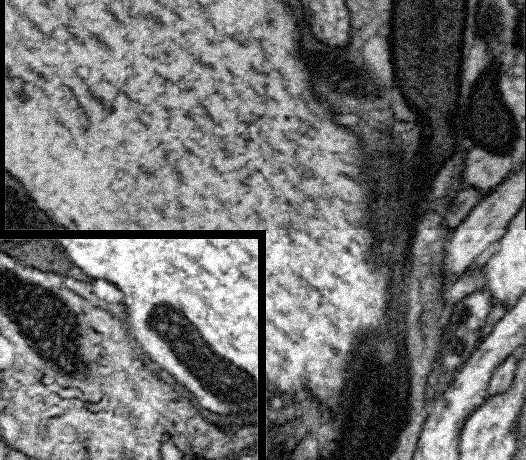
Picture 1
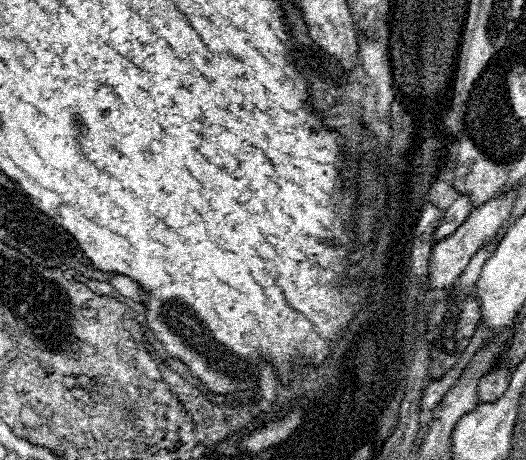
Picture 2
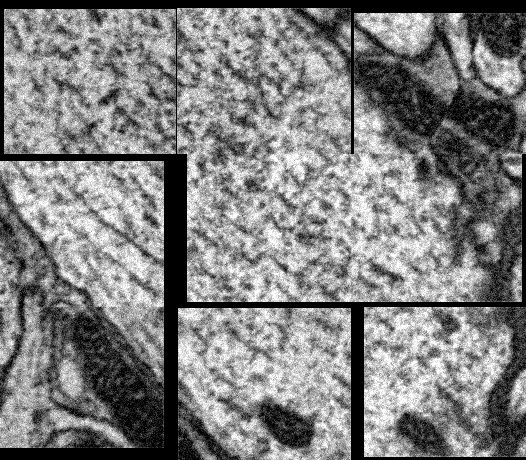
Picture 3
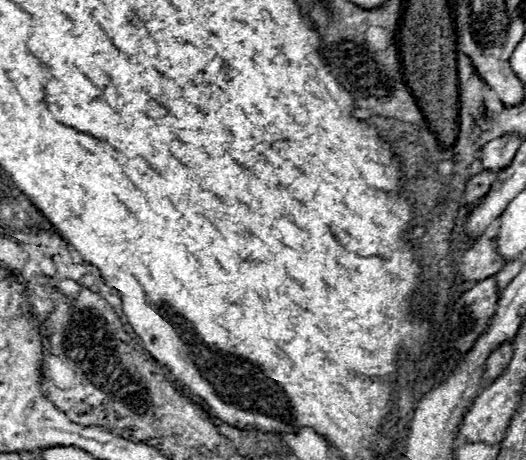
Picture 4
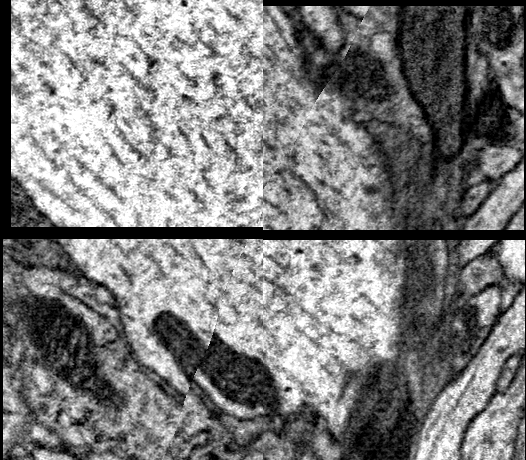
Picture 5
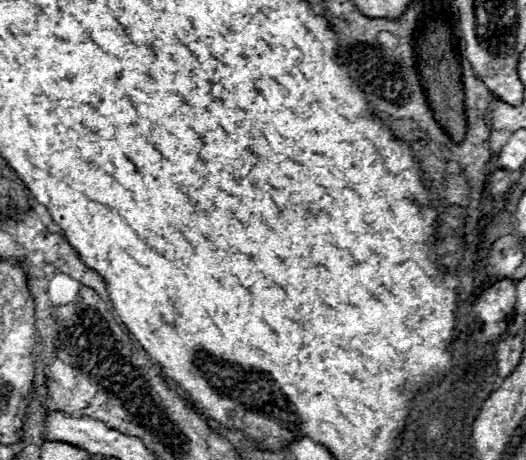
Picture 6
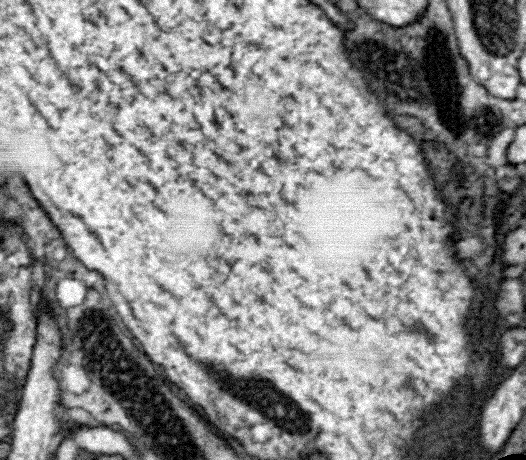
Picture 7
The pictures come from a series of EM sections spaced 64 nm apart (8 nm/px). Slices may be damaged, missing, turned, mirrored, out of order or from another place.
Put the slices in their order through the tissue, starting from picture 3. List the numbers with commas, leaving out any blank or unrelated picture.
3, 7, 6, 4, 5, 1, 2

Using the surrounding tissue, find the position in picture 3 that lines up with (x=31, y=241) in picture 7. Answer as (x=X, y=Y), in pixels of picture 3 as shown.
(x=15, y=260)

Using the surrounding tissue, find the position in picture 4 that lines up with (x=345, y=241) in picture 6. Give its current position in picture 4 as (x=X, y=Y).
(x=338, y=236)

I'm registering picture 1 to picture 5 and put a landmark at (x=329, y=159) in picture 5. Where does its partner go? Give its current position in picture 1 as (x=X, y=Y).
(x=326, y=161)

